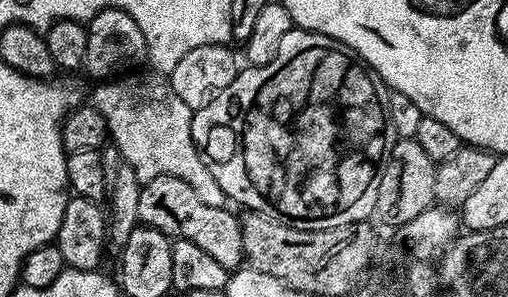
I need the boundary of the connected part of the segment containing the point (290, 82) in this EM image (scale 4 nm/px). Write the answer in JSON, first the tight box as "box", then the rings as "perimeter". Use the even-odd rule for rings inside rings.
{"box":[191,28,395,230],"perimeter":[[[292,28],[283,36],[278,51],[270,63],[262,66],[249,64],[238,69],[235,80],[231,80],[231,84],[227,84],[227,88],[223,88],[223,92],[219,92],[219,96],[211,100],[211,104],[194,113],[191,136],[197,151],[201,153],[203,164],[207,164],[207,172],[215,176],[219,188],[223,188],[230,203],[238,202],[245,210],[263,212],[263,216],[271,216],[271,220],[279,220],[291,228],[304,230],[339,228],[343,224],[364,222],[370,217],[368,214],[372,215],[376,211],[381,166],[395,141],[393,126],[389,122],[389,92],[390,89],[384,80],[347,44],[326,34],[317,34],[314,30]]]}

